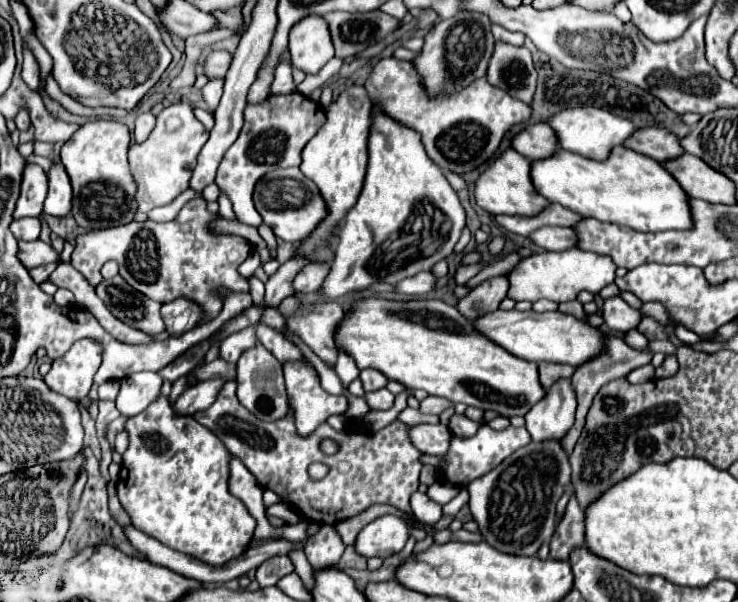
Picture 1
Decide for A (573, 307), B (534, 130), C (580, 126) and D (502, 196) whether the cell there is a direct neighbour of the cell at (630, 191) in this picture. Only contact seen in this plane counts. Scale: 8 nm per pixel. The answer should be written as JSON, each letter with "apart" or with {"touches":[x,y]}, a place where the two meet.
{"A":"apart","B":{"touches":[546,157]},"C":{"touches":[590,157]},"D":{"touches":[534,185]}}

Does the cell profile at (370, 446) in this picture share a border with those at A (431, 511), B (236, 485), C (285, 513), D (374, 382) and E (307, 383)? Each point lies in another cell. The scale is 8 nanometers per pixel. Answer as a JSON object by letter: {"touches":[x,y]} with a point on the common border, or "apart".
{"A":{"touches":[410,503]},"B":{"touches":[248,469]},"C":{"touches":[294,509]},"D":"apart","E":{"touches":[295,424]}}

